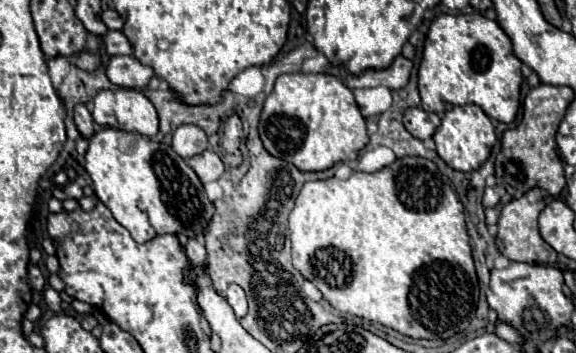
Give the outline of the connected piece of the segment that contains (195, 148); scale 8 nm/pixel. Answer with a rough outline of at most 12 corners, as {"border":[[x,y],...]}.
{"border":[[195,124],[179,126],[171,146],[181,158],[207,148],[207,134]]}

